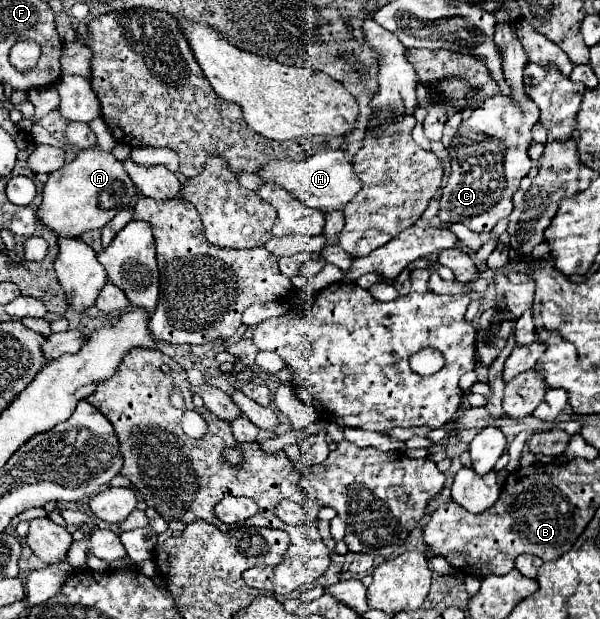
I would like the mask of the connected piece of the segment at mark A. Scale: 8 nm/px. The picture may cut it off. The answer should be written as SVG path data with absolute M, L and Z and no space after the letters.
M100 117L92 119L90 129L96 133L98 147L80 151L78 157L70 163L66 163L62 169L50 173L44 191L42 191L42 203L36 211L38 221L54 231L54 235L60 237L80 237L86 231L102 229L122 207L130 203L134 197L134 183L124 171L122 163L112 157L112 149L116 145L116 139L108 125Z

